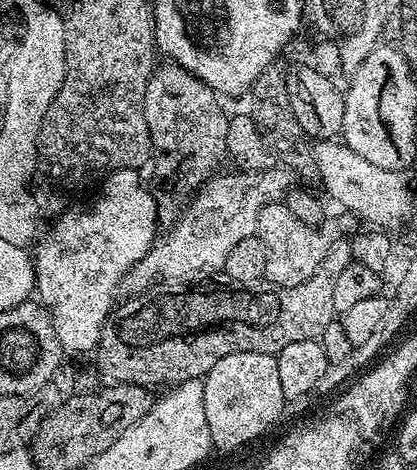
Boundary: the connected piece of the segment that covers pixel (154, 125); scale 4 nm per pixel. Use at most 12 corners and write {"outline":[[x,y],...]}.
{"outline":[[177,63],[145,90],[150,163],[194,193],[227,156],[218,92]]}

